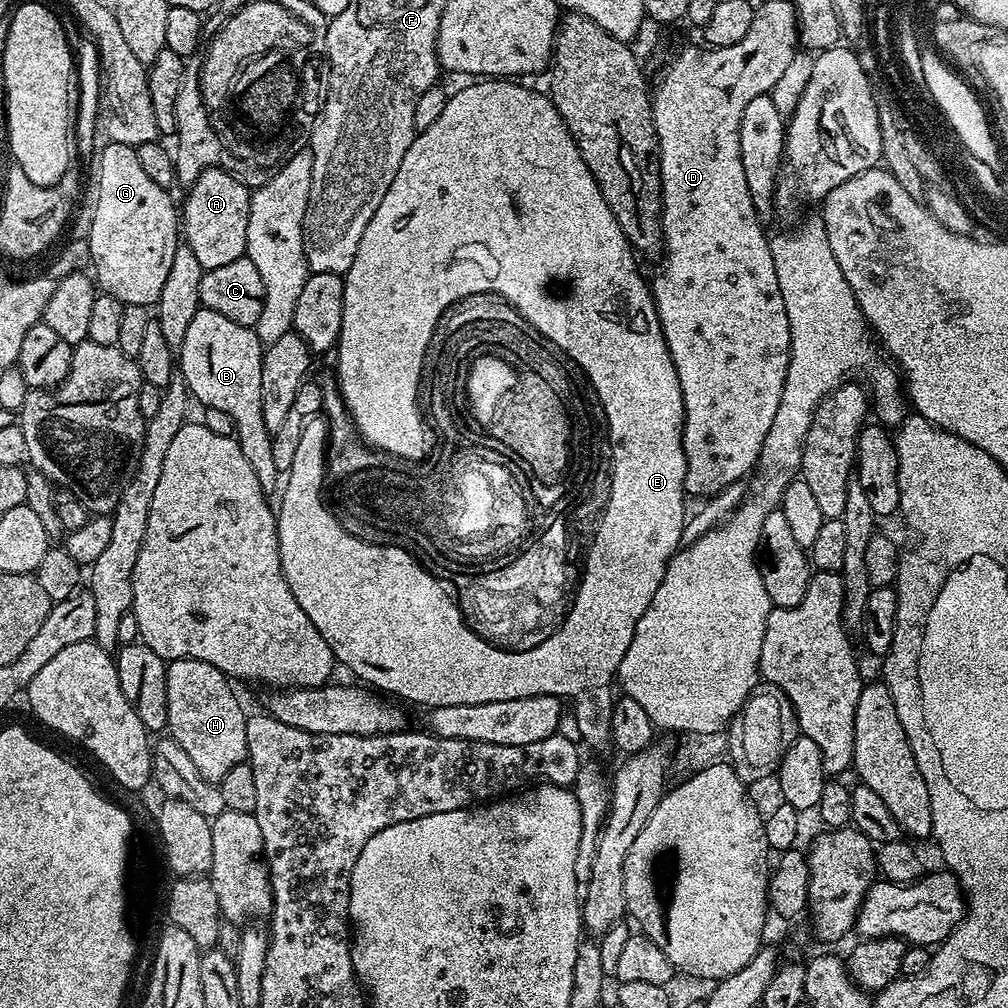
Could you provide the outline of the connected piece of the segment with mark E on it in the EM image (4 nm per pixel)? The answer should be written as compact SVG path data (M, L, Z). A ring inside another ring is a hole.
M480 78L480 79L477 79L477 80L476 80L476 81L475 81L475 82L468 82L468 85L466 85L466 86L465 86L465 88L460 88L460 89L458 89L458 90L457 90L457 92L456 92L456 93L455 93L455 92L454 92L454 91L453 91L453 92L452 92L452 93L451 93L451 95L449 95L449 98L448 98L448 101L447 101L447 102L446 102L446 106L445 106L445 108L443 108L443 110L442 110L442 114L441 114L441 116L440 116L440 117L438 117L438 118L437 118L437 120L436 120L436 121L434 121L434 123L432 123L432 124L431 124L431 126L426 126L426 130L422 130L422 131L421 131L421 132L417 132L417 134L416 134L416 137L415 137L415 138L414 138L414 142L410 142L410 150L406 150L406 158L402 158L402 166L398 166L398 174L394 174L394 182L390 182L390 190L386 190L386 198L382 198L382 202L381 202L381 204L379 204L379 205L378 205L378 210L374 210L374 218L370 218L370 226L366 226L366 230L365 230L365 231L364 231L364 233L362 233L362 242L358 242L358 254L354 254L354 262L350 262L350 270L349 270L349 271L348 271L348 272L345 272L345 273L344 273L344 275L343 275L343 278L344 278L344 309L343 309L343 310L342 310L342 326L341 326L341 327L340 327L340 339L339 339L339 341L338 341L338 343L337 343L337 345L336 345L336 347L335 347L335 349L334 349L334 357L335 357L335 356L336 356L336 372L337 372L337 374L336 374L336 373L335 373L335 375L336 375L336 376L337 376L337 377L338 377L338 385L339 385L339 390L340 390L340 393L341 393L341 395L342 395L342 396L343 396L343 397L344 397L344 403L346 403L346 405L347 405L347 408L348 408L348 409L349 409L349 411L350 411L350 412L351 412L351 413L353 413L353 414L354 414L354 417L355 417L355 419L354 419L354 420L353 420L353 421L352 421L352 422L344 422L344 424L346 424L346 426L344 426L344 430L336 430L336 432L334 432L334 434L326 434L326 421L325 421L325 418L324 418L324 416L323 416L323 415L320 415L320 414L317 414L317 416L316 416L316 417L314 417L314 418L313 418L313 420L312 420L312 417L311 417L311 418L308 418L308 419L305 419L305 422L304 422L304 429L303 429L303 430L302 430L302 439L301 439L301 440L300 440L300 441L299 441L299 442L298 442L298 447L296 447L296 448L295 448L295 450L294 450L294 463L293 463L293 464L291 464L291 465L290 465L290 470L289 470L289 471L288 471L288 473L287 473L287 474L286 474L286 480L288 480L288 485L286 485L286 486L285 486L285 488L284 488L284 493L282 493L282 492L283 492L283 488L282 488L282 491L281 491L281 492L280 492L280 493L279 493L279 496L280 496L280 495L281 495L281 496L280 496L280 508L279 508L279 504L278 504L278 511L277 511L277 512L276 512L276 529L277 529L277 530L278 530L278 546L279 546L279 547L280 547L280 554L281 554L281 557L282 557L282 559L283 559L283 562L284 562L284 577L285 577L285 578L286 578L286 582L287 582L287 583L288 583L288 585L289 585L289 586L290 586L290 590L291 590L291 591L292 591L292 593L293 593L293 594L294 594L294 598L298 598L298 606L302 606L302 610L306 610L306 618L310 618L310 622L314 622L314 626L318 626L318 634L322 634L322 638L326 638L326 642L327 642L327 643L328 643L328 645L329 645L329 646L330 646L330 650L331 650L331 651L332 651L332 655L333 655L333 657L335 657L335 659L336 659L336 660L337 660L337 661L339 661L339 663L340 663L340 660L341 660L341 662L342 662L342 663L344 663L344 664L345 664L345 666L346 666L346 667L348 667L348 668L349 668L349 670L350 670L350 671L352 671L352 672L353 672L353 674L354 674L354 675L356 675L356 676L357 676L357 677L356 677L356 676L353 676L353 677L355 677L355 679L356 679L356 680L357 680L357 681L360 681L360 682L363 682L363 683L364 683L364 684L365 684L365 685L368 685L368 686L371 686L371 687L372 687L372 688L373 688L373 689L376 689L376 690L379 690L379 691L380 691L380 692L381 692L381 693L384 693L384 694L387 694L387 695L388 695L388 696L389 696L389 697L392 697L392 698L399 698L399 699L400 699L400 700L401 700L401 701L404 701L404 700L409 700L409 702L410 702L410 703L412 703L412 704L421 704L421 706L422 706L422 707L424 707L424 710L431 710L431 709L434 709L434 708L437 708L437 707L438 707L438 706L462 706L462 705L463 705L463 704L481 704L481 703L482 703L482 702L506 702L506 701L507 701L507 700L513 700L513 699L514 699L514 698L530 698L530 697L531 697L531 696L558 696L558 697L561 697L561 698L566 698L566 697L567 697L567 696L569 696L569 695L570 695L570 694L582 694L582 689L584 689L584 688L597 688L597 686L599 686L599 685L600 685L600 683L601 683L601 682L602 682L602 681L604 681L604 680L608 680L608 676L609 676L609 674L611 674L611 673L612 673L612 674L616 674L616 673L619 673L619 671L620 671L620 663L621 663L621 662L622 662L622 658L626 658L626 650L630 650L630 642L631 642L631 641L632 641L632 639L633 639L633 638L634 638L634 630L635 630L635 629L636 629L636 627L637 627L637 626L638 626L638 618L642 618L642 614L646 614L646 606L650 606L650 602L651 602L651 601L652 601L652 599L653 599L653 598L654 598L654 594L655 594L655 593L656 593L656 591L657 591L657 590L658 590L658 586L659 586L659 585L660 585L660 583L661 583L661 582L662 582L662 578L663 578L663 577L664 577L664 575L665 575L665 574L666 574L666 566L667 566L667 565L668 565L668 563L669 563L669 562L670 562L670 561L672 561L672 557L673 557L673 556L675 556L675 555L676 555L676 553L677 553L677 551L678 551L678 549L679 549L679 548L680 548L680 547L681 547L681 544L682 544L682 541L683 541L683 538L684 538L684 522L685 522L685 519L686 519L686 511L685 511L685 512L684 512L684 500L685 500L685 501L686 501L686 493L685 493L685 490L684 490L684 474L685 474L685 454L684 454L684 403L683 403L683 402L682 402L682 386L681 386L681 385L680 385L680 383L679 383L679 382L678 382L678 374L677 374L677 373L676 373L676 371L675 371L675 370L674 370L674 362L673 362L673 361L672 361L672 359L671 359L671 358L670 358L670 350L669 350L669 349L668 349L668 347L667 347L667 346L666 346L666 342L665 342L665 341L664 341L664 335L663 335L663 334L662 334L662 330L661 330L661 329L660 329L660 319L659 319L659 318L658 318L658 314L657 314L657 313L656 313L656 301L655 301L655 300L653 300L653 299L652 299L652 289L651 289L651 287L650 287L650 284L649 284L649 281L648 281L648 280L647 280L647 279L646 279L646 276L645 276L645 280L644 280L644 276L643 276L643 274L642 274L642 273L640 273L640 268L639 268L639 266L638 266L638 265L636 265L636 260L635 260L635 258L636 258L636 259L637 259L637 257L636 257L636 256L635 256L635 255L634 255L634 249L633 249L633 247L632 247L632 245L631 245L631 244L629 244L629 243L628 243L628 239L626 239L626 238L625 238L625 236L624 236L624 231L623 231L623 230L622 230L622 226L618 226L618 222L617 222L617 221L616 221L616 219L615 219L615 218L614 218L614 214L613 214L613 213L612 213L612 211L611 211L611 210L610 210L610 206L606 206L606 198L602 198L602 190L601 190L601 189L600 189L600 187L599 187L599 186L598 186L598 182L597 182L597 181L596 181L596 179L595 179L595 178L594 178L594 174L590 174L590 170L589 170L589 169L588 169L588 167L587 167L587 166L586 166L586 162L585 162L585 161L584 161L584 159L583 159L583 158L582 158L582 154L581 154L581 153L580 153L580 151L579 151L579 150L578 150L578 146L577 146L577 145L576 145L576 143L575 143L575 142L574 142L574 138L573 138L573 137L572 137L572 135L571 135L571 134L570 134L570 130L569 130L569 129L568 129L568 127L567 127L567 126L566 126L566 122L565 122L565 121L564 121L564 119L563 119L563 118L562 118L562 117L561 117L561 116L560 116L560 115L559 115L559 114L558 114L558 110L557 110L557 109L556 109L556 107L554 107L554 106L553 106L553 104L552 104L552 97L551 97L551 95L548 95L548 94L545 94L545 93L544 93L544 96L543 96L543 94L542 94L542 93L540 93L540 92L535 92L535 90L534 90L534 89L532 89L532 88L527 88L527 86L526 86L526 85L524 85L524 84L527 84L527 83L524 83L524 82L517 82L517 81L516 81L516 80L515 80L515 79L512 79L512 78ZM496 288L512 288L512 296L520 296L520 304L528 304L528 312L523 312L523 311L522 311L522 309L521 309L521 308L520 308L520 304L516 304L516 300L512 300L512 296L504 296L504 292L496 292ZM468 300L492 300L492 304L500 304L500 308L508 308L508 312L516 312L516 316L520 316L520 320L524 320L524 324L528 324L528 332L532 332L532 340L540 340L540 344L544 344L544 348L548 348L548 352L552 352L552 356L560 356L560 360L564 360L564 364L572 364L572 372L576 372L576 376L580 376L580 380L584 380L584 388L588 388L588 392L592 392L592 400L596 400L596 408L600 408L600 428L604 428L604 472L600 472L600 476L604 476L604 480L600 480L600 488L596 488L596 492L592 492L592 488L584 488L584 492L580 492L580 496L572 496L572 504L568 504L568 508L564 508L564 512L560 512L560 528L564 528L564 575L566 575L566 588L560 588L560 596L556 596L556 600L544 600L544 604L540 604L540 600L536 600L536 604L528 604L528 608L524 608L524 612L520 612L520 616L512 616L512 624L516 624L516 623L519 623L519 624L528 624L528 628L532 628L532 632L536 632L536 636L532 636L532 644L524 644L524 632L520 632L520 636L516 636L516 628L512 628L512 632L508 632L508 636L488 636L488 632L484 632L484 628L480 628L480 624L488 624L488 616L480 616L480 604L476 604L476 600L480 600L480 596L468 596L468 592L464 592L464 588L460 588L460 584L456 584L456 580L452 580L452 576L444 576L444 572L436 572L436 568L432 568L432 564L428 564L428 560L424 560L424 556L420 556L420 552L416 552L416 548L408 548L408 544L412 544L412 540L420 540L420 528L424 528L424 544L428 544L428 480L424 480L424 468L432 468L432 464L436 464L436 456L444 456L444 440L447 440L447 436L440 436L440 433L439 433L439 432L438 432L438 423L439 423L439 419L440 419L440 408L436 408L436 404L440 404L440 388L432 388L432 376L428 376L428 360L432 360L432 348L436 348L436 336L440 336L440 328L444 328L444 320L452 320L452 312L460 312L460 308L464 308L464 304L468 304ZM544 328L552 328L552 336L560 336L560 340L552 340L552 336L547 336L547 334L546 334L546 333L544 333ZM582 560L584 560L584 577L582 577L582 578L581 578L581 580L580 580L580 578L579 578L579 575L580 575L580 574L581 574L581 572L582 572L582 568L581 568L581 566L580 566L580 565L578 565L578 564L579 564L579 562L580 562L580 561L582 561ZM456 620L460 620L460 625L461 625L461 626L463 626L463 627L464 627L464 632L456 632Z

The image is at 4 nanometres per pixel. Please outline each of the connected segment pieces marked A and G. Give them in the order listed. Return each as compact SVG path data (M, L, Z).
M205 168L202 174L187 189L188 197L182 204L182 240L190 250L194 250L194 258L205 268L217 268L234 262L234 258L242 258L246 255L246 226L250 218L250 202L252 192L248 185L239 177L225 172L222 168Z
M105 143L99 149L96 168L100 173L96 180L100 189L96 192L96 209L92 212L92 225L88 228L88 254L91 267L96 267L95 283L99 291L106 296L118 298L123 304L155 305L162 294L166 274L174 263L174 254L178 247L178 208L172 205L169 189L158 186L142 171L138 163L135 147L130 145Z

